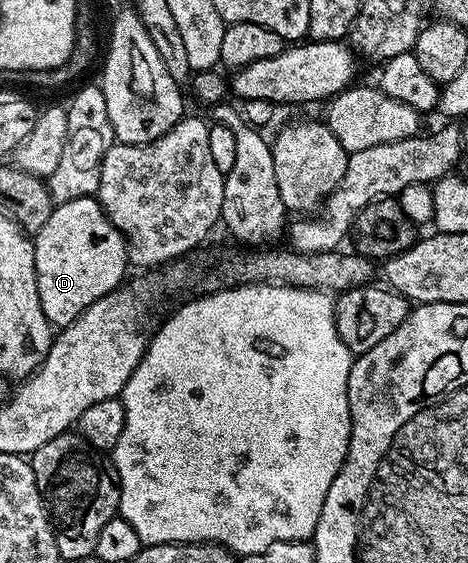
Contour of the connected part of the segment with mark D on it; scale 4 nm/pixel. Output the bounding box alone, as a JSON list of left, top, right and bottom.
[33,196,126,326]

